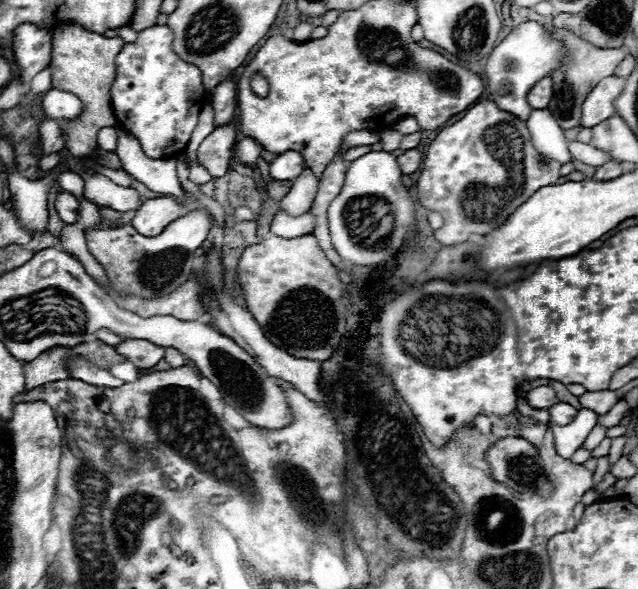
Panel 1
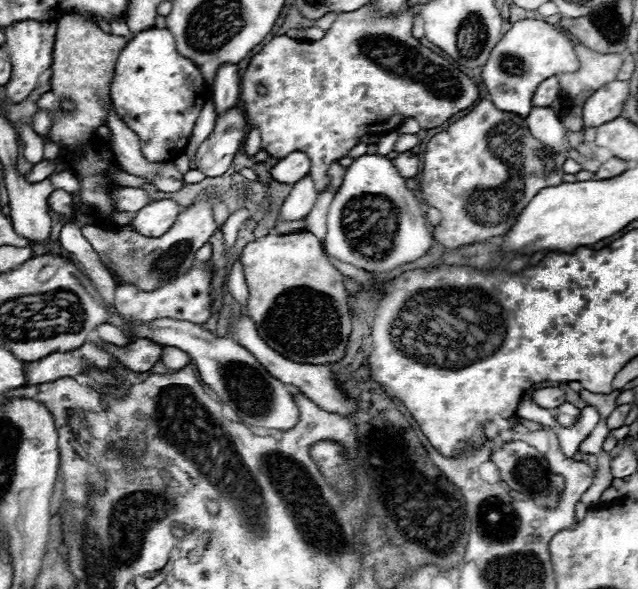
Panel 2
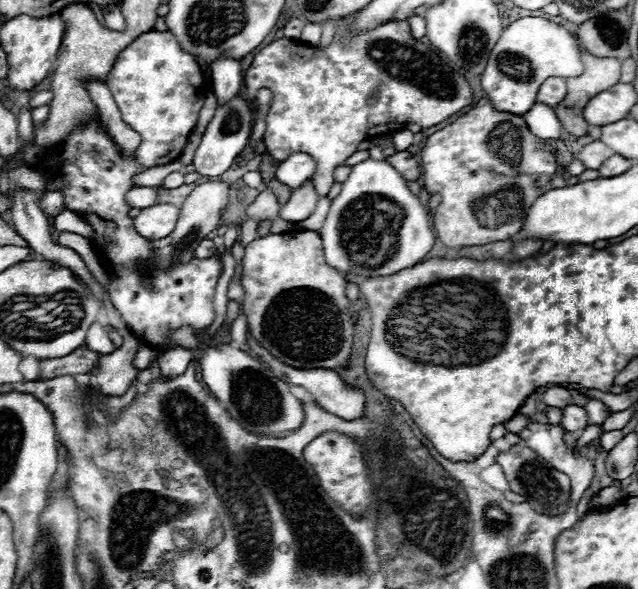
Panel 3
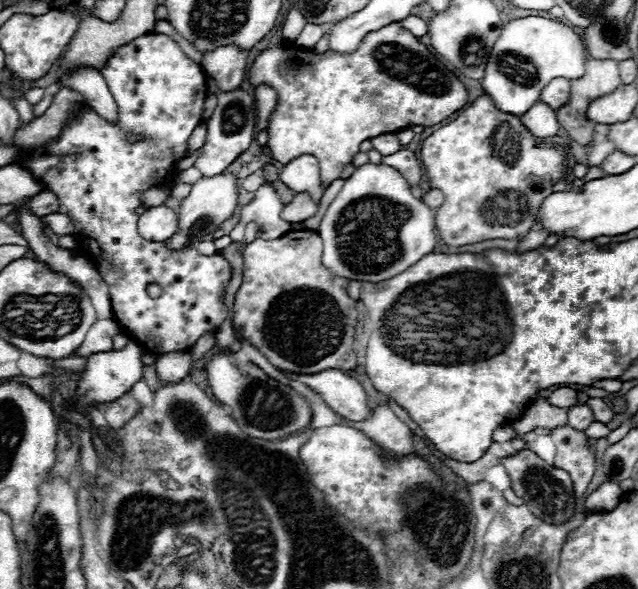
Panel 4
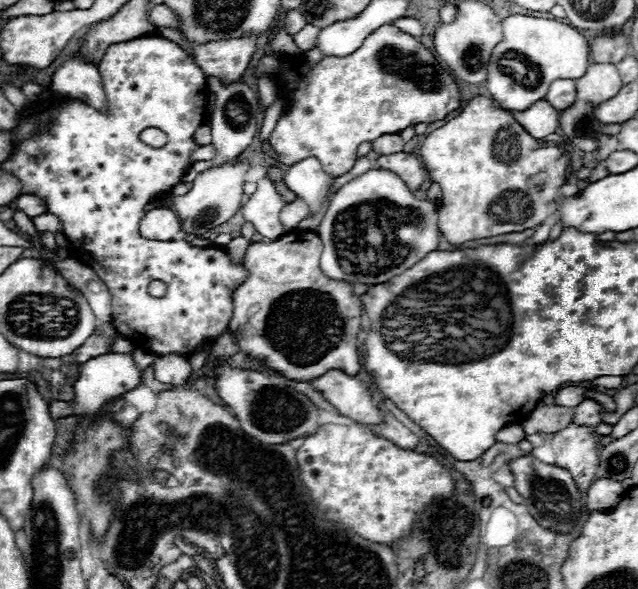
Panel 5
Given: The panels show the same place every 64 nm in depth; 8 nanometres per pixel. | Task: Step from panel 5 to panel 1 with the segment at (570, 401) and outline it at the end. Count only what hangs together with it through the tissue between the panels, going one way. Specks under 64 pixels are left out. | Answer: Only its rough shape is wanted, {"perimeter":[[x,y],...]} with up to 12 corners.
{"perimeter":[[552,386],[532,388],[526,400],[532,408],[550,408],[558,404]]}

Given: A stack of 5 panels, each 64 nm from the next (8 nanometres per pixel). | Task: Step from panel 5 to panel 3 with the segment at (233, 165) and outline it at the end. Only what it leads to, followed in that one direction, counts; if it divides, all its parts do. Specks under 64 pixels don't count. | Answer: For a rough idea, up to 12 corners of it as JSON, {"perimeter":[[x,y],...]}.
{"perimeter":[[226,182],[198,184],[174,232],[152,240],[156,266],[188,262],[220,226]]}

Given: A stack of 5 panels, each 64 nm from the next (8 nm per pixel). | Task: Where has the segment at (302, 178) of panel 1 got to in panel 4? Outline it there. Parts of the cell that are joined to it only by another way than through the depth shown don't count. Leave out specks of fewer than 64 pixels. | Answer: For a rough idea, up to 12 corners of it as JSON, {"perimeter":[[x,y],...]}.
{"perimeter":[[296,194],[284,206],[282,220],[304,222],[318,206],[308,194]]}

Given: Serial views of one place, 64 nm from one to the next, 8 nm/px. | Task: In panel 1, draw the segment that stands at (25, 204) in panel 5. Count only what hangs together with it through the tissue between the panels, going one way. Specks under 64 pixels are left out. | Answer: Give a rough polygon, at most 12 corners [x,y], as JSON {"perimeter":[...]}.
{"perimeter":[[58,192],[56,210],[66,224],[76,222],[78,200]]}

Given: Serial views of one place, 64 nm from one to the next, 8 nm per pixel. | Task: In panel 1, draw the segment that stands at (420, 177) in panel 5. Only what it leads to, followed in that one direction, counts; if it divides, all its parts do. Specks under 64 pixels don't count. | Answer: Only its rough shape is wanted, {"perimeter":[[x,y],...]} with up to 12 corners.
{"perimeter":[[406,150],[398,156],[400,170],[406,176],[420,168],[422,154]]}

